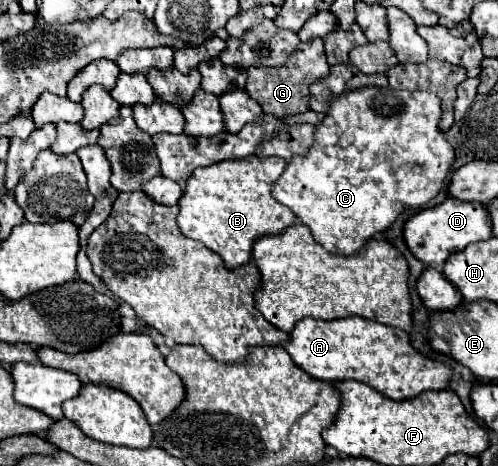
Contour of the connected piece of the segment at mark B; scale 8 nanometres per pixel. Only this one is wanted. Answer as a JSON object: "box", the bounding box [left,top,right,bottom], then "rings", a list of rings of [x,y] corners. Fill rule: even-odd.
{"box":[177,155,295,269],"rings":[[[255,155],[239,161],[221,161],[195,169],[189,177],[183,197],[179,199],[177,225],[189,239],[211,247],[225,261],[227,269],[237,269],[251,261],[253,245],[265,235],[279,235],[295,225],[295,215],[271,195],[271,185],[285,171],[287,161],[281,157],[259,159]]]}

